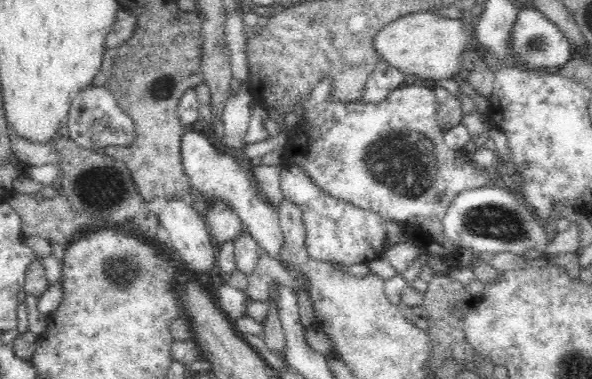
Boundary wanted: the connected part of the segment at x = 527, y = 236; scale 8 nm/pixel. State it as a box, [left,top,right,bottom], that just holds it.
[443,184,548,256]

